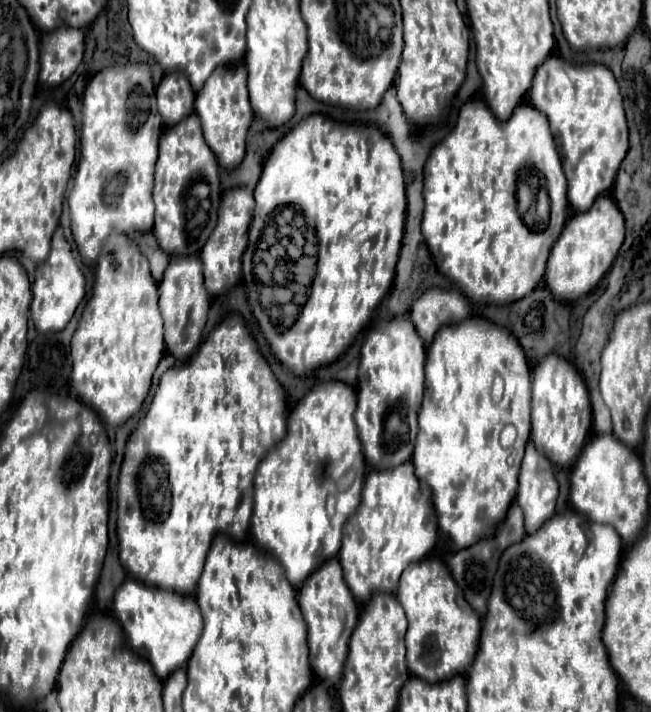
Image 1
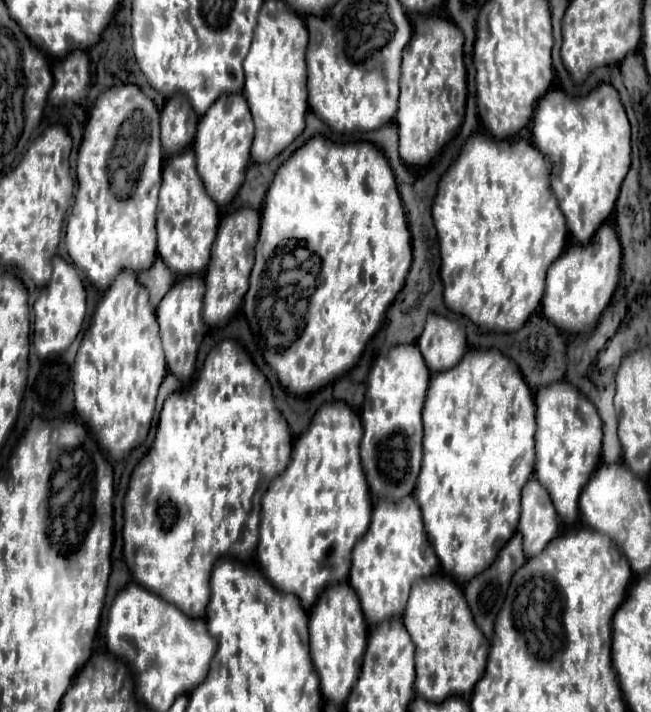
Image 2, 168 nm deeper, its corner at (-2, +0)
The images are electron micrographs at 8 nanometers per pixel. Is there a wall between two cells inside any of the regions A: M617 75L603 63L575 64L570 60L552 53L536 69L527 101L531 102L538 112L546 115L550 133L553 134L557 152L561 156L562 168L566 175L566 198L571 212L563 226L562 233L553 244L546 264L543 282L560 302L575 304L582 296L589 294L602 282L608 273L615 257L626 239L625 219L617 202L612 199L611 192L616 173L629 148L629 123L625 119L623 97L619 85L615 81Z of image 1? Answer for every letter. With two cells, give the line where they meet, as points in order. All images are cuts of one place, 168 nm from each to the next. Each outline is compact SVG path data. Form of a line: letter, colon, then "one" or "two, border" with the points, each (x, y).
A: two, border (608, 193), (601, 194), (586, 211), (571, 211)

